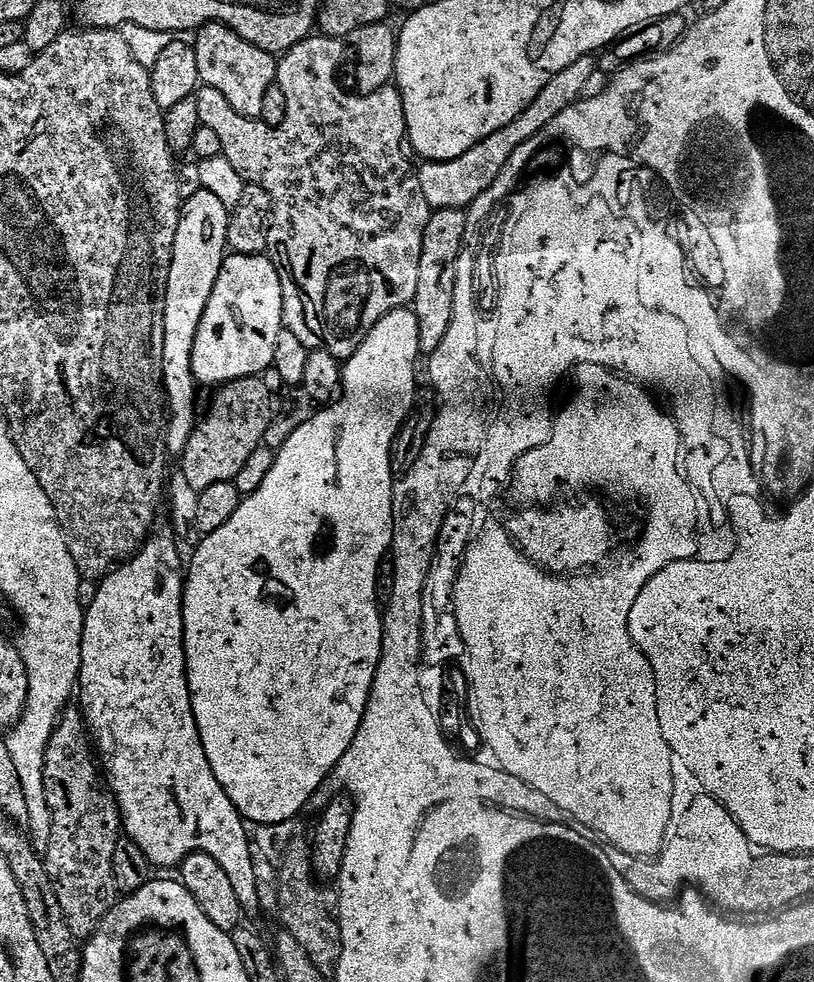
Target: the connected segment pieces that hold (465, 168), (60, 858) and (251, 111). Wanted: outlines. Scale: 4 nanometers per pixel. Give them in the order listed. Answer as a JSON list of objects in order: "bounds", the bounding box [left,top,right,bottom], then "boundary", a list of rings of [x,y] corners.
[{"bounds":[419,55,598,210],"boundary":[[[595,55],[578,58],[562,74],[558,74],[534,98],[534,102],[523,112],[518,119],[510,122],[501,132],[495,132],[490,138],[478,142],[466,154],[462,154],[453,160],[433,160],[419,165],[420,181],[422,182],[422,194],[426,194],[426,202],[433,210],[442,208],[467,209],[470,204],[487,188],[494,183],[503,172],[503,168],[510,162],[510,156],[514,154],[518,146],[522,146],[527,140],[534,139],[544,131],[547,124],[559,121],[569,107],[583,97],[587,90],[587,82],[590,76],[598,69]]]},{"bounds":[44,706,122,938],"boundary":[[[72,706],[65,711],[50,738],[44,759],[44,785],[46,802],[52,808],[52,829],[44,856],[44,869],[48,871],[48,880],[62,906],[62,914],[66,914],[66,922],[70,922],[70,930],[74,930],[78,937],[91,938],[100,931],[118,903],[114,862],[116,848],[122,839],[122,821],[116,797],[102,775],[93,737],[79,707]]]},{"bounds":[194,24,277,118],"boundary":[[[205,24],[199,29],[197,36],[200,37],[194,40],[194,47],[201,85],[221,92],[226,102],[230,102],[230,106],[238,110],[238,114],[259,118],[262,114],[262,102],[266,102],[266,94],[277,83],[277,57],[246,42],[246,38],[242,38],[234,29],[227,28],[224,24]]]}]

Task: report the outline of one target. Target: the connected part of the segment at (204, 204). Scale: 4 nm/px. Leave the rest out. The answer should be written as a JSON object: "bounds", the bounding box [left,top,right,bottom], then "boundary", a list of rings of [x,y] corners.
{"bounds":[164,190,230,350],"boundary":[[[196,190],[182,204],[178,234],[174,240],[174,254],[170,266],[170,282],[166,290],[166,322],[164,347],[191,350],[196,342],[198,328],[206,314],[210,296],[218,282],[228,247],[228,217],[230,209],[215,194]]]}

